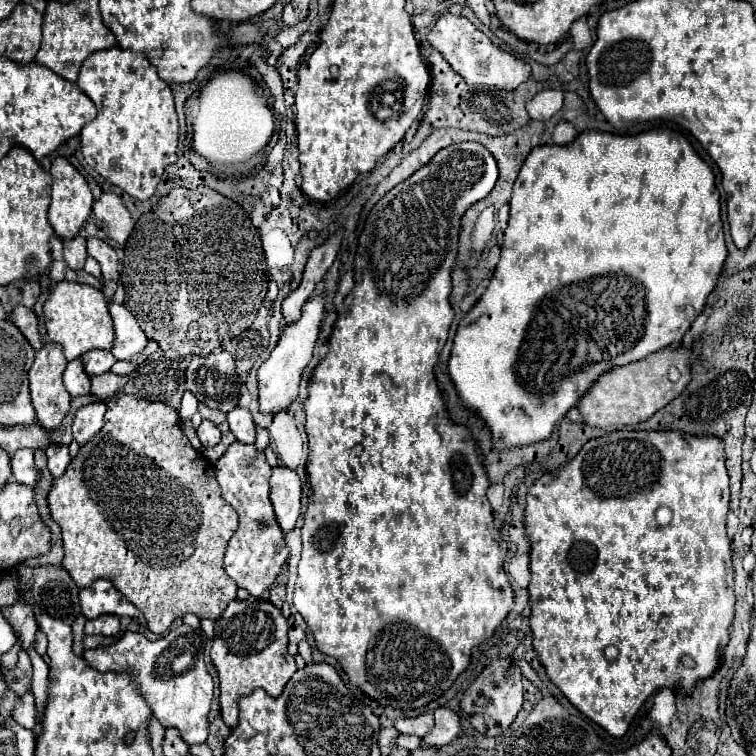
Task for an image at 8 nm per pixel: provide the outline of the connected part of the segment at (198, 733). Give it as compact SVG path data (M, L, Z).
M180 624L176 630L158 636L158 640L150 640L142 632L128 632L116 644L112 644L112 650L86 650L84 658L100 672L136 672L160 724L164 728L178 728L186 744L204 744L208 736L208 712L214 694L214 680L204 664L204 646L206 634L202 628Z

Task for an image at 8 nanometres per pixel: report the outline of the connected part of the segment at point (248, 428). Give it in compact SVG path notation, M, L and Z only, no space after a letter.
M236 408L228 414L228 424L230 430L234 432L236 440L244 442L244 444L254 444L254 436L256 436L256 424L254 418L250 414L248 408Z

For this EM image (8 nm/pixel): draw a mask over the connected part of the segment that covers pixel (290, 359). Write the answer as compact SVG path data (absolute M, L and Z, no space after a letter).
M316 292L302 306L300 318L284 328L270 358L258 368L258 388L260 388L260 410L262 412L276 414L282 408L288 408L290 402L298 396L300 376L302 376L304 368L308 366L308 362L312 360L312 352L314 352L314 346L318 340L318 332L320 332L324 314L326 314L326 296L324 296L324 292Z

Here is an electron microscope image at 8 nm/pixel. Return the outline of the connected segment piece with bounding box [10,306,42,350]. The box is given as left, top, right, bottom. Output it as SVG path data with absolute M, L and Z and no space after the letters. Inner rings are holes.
M14 306L12 314L10 314L10 320L28 338L28 342L32 344L32 348L34 350L40 350L42 342L40 342L40 336L38 336L38 320L36 320L36 314L30 308L26 308L26 306Z

